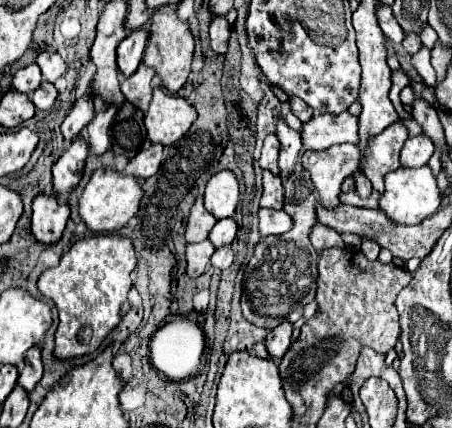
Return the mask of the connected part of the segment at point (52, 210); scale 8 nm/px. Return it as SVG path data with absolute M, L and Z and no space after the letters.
M39 195L33 201L31 233L43 245L53 245L61 239L65 223L69 219L69 205L61 205L57 195Z

